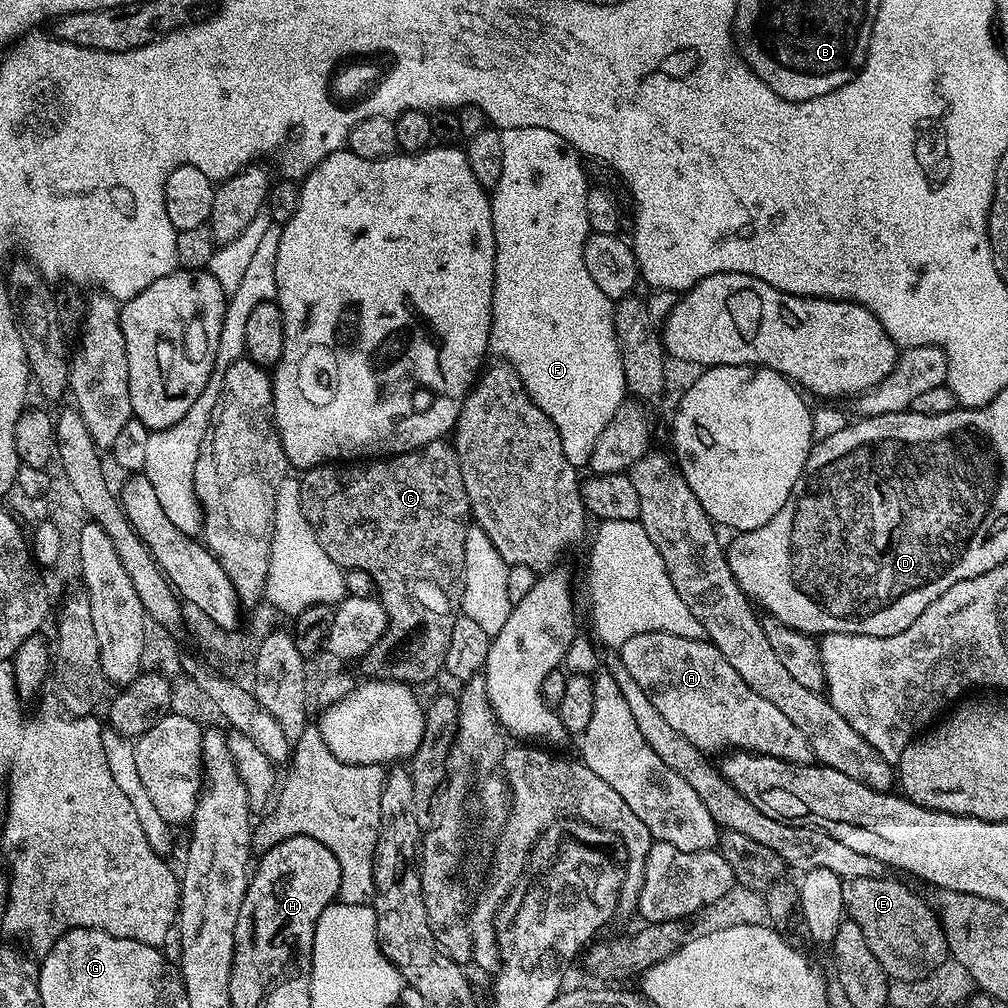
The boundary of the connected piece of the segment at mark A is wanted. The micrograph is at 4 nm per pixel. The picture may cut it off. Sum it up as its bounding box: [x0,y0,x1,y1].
[618,632,814,764]

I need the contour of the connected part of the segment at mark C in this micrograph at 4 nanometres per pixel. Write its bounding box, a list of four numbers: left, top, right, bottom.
[299,439,470,686]

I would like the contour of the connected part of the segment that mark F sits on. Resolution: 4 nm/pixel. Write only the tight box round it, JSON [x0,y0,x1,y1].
[488,124,626,468]

